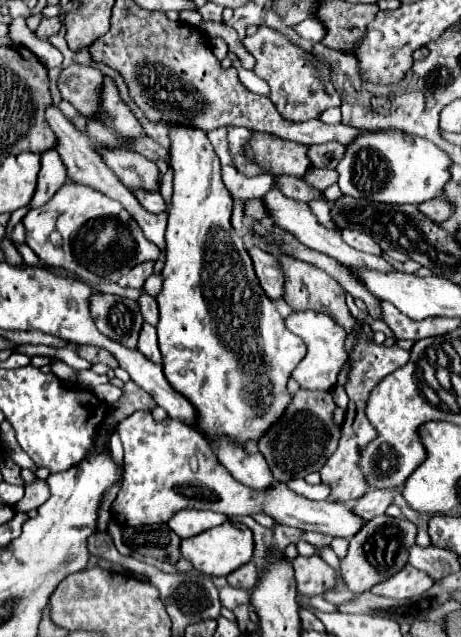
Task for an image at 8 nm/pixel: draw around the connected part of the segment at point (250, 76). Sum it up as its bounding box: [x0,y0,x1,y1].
[227,52,270,97]

